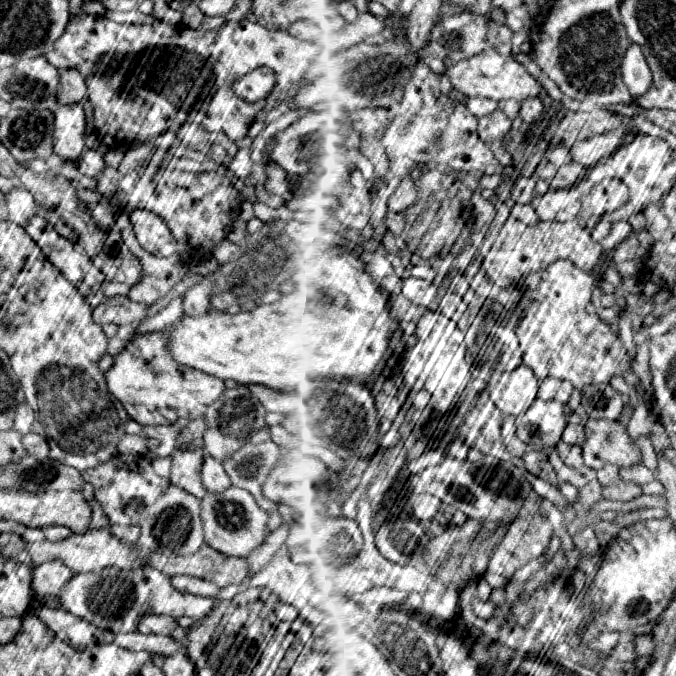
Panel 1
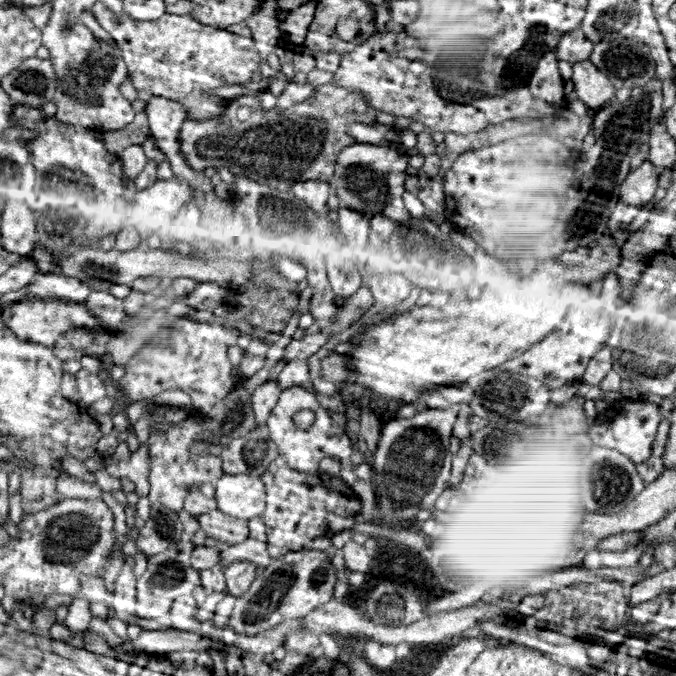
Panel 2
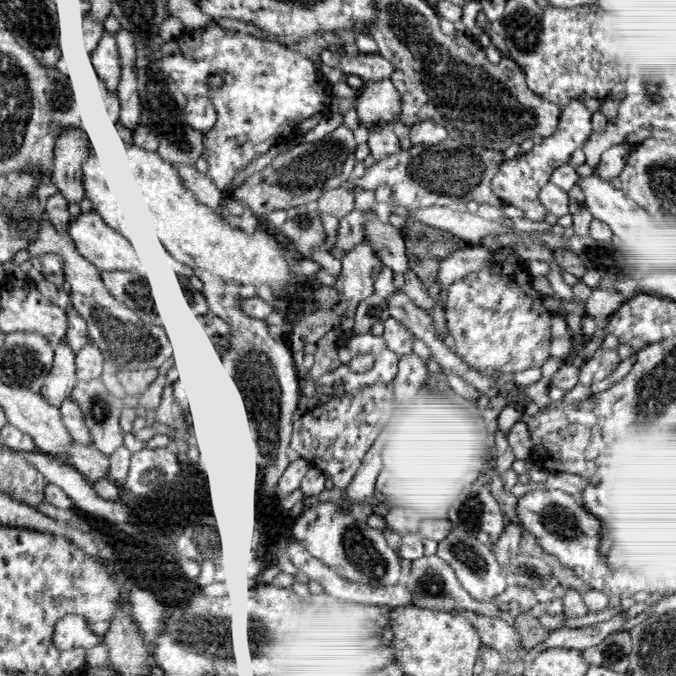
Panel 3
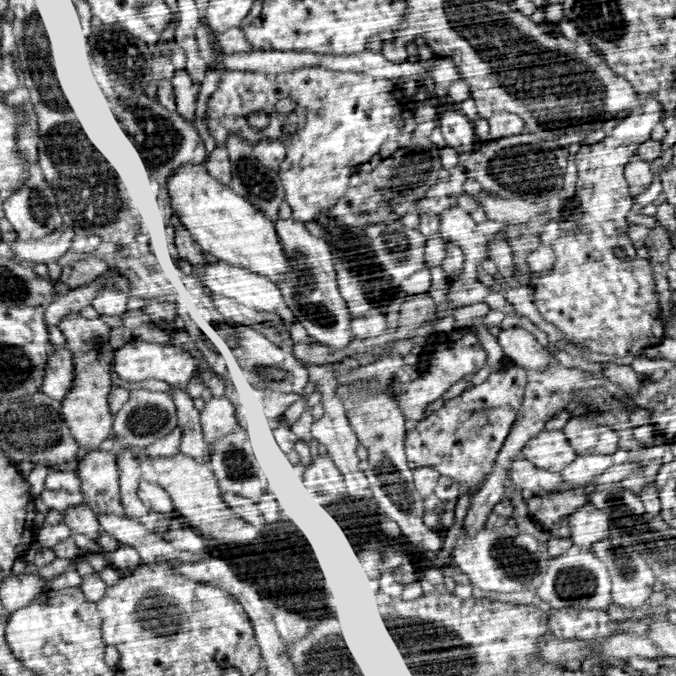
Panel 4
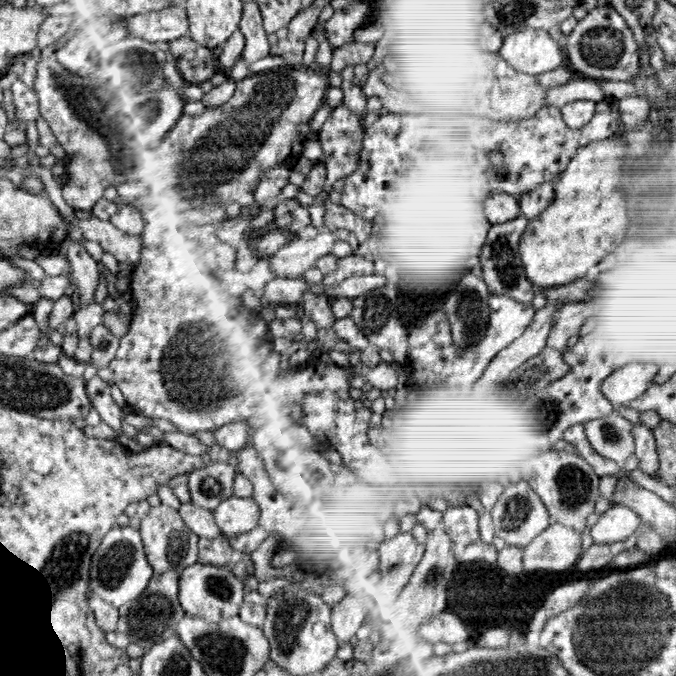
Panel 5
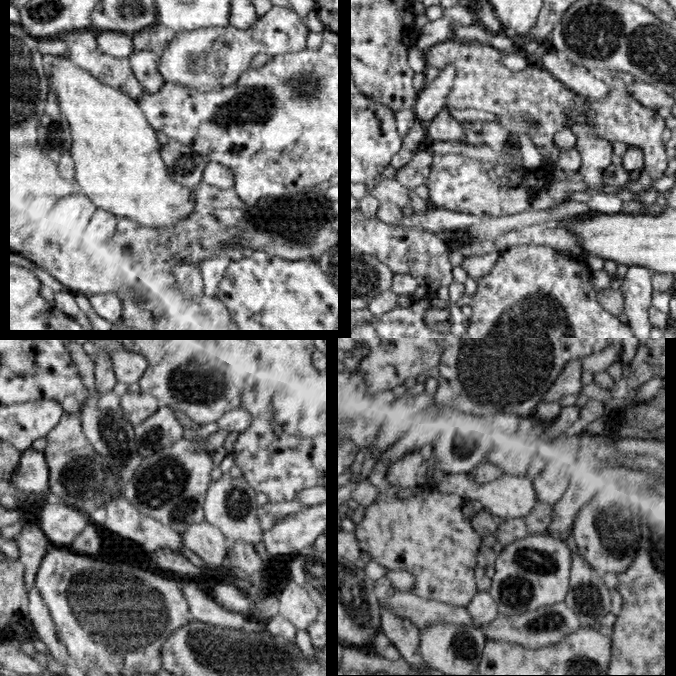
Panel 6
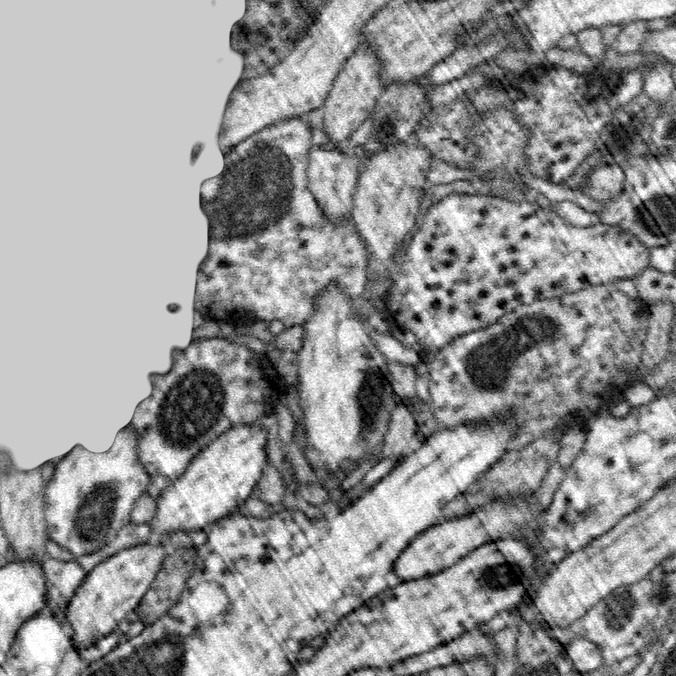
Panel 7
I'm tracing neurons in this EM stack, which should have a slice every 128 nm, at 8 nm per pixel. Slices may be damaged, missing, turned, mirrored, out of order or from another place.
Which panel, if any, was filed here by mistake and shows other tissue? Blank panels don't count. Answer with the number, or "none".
7

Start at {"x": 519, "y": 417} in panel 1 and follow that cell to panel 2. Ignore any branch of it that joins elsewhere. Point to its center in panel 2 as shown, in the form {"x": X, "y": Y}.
{"x": 230, "y": 531}

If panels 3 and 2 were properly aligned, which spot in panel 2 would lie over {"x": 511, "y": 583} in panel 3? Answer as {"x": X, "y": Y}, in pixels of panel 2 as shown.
{"x": 113, "y": 605}

